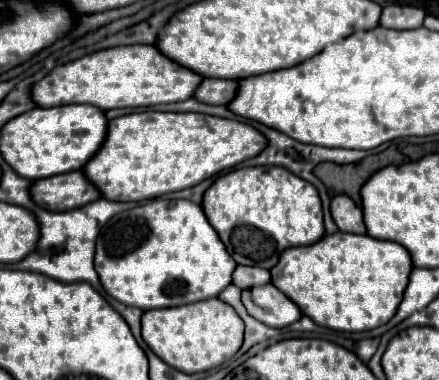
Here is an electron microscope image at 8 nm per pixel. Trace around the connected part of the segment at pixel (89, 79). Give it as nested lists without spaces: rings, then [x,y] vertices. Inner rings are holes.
[[[134,44],[106,48],[74,62],[62,64],[46,74],[32,86],[32,102],[36,106],[60,106],[60,104],[92,104],[100,110],[110,108],[140,108],[154,104],[168,104],[192,98],[192,88],[200,82],[200,76],[184,66],[176,66],[170,58],[160,54],[156,46]]]

